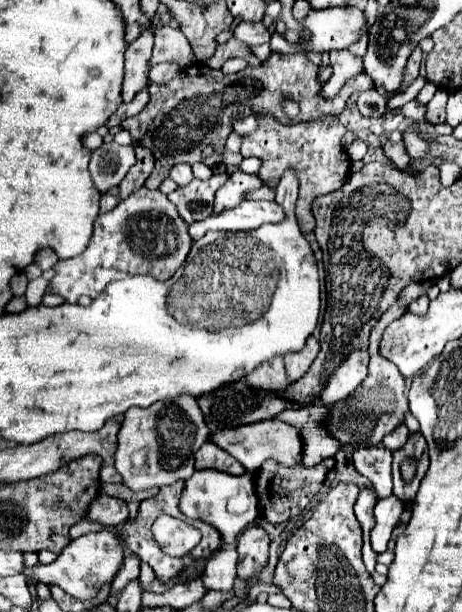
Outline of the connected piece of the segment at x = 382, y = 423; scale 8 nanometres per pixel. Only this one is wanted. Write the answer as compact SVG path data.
M421 281L421 283L411 283L401 291L401 299L389 307L389 311L381 317L381 321L373 327L371 337L369 337L369 375L365 379L365 383L345 401L339 401L335 405L329 407L329 429L331 433L345 445L377 445L381 443L381 439L391 433L397 425L403 423L405 413L409 411L407 407L407 399L405 399L405 377L401 375L401 371L397 371L395 363L389 363L389 359L385 359L383 355L377 355L377 347L381 343L381 335L385 331L385 327L399 319L403 315L403 305L409 305L411 301L415 301L417 297L421 297L423 293L427 293L427 289L431 287L431 281Z

